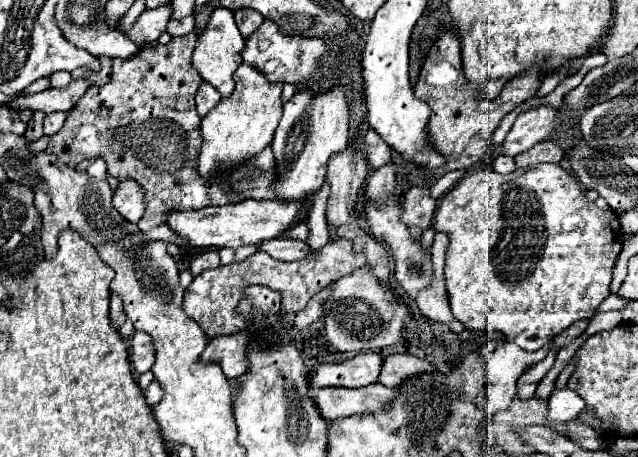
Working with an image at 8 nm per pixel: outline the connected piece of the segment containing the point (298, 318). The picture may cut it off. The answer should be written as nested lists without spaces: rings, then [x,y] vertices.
[[[327,288],[321,290],[317,296],[313,296],[313,298],[307,302],[307,306],[295,314],[295,318],[293,318],[293,328],[295,328],[295,330],[303,330],[303,328],[311,326],[315,320],[319,320],[319,318],[323,316],[321,302],[323,302],[327,296],[329,296],[329,290],[327,290]]]

